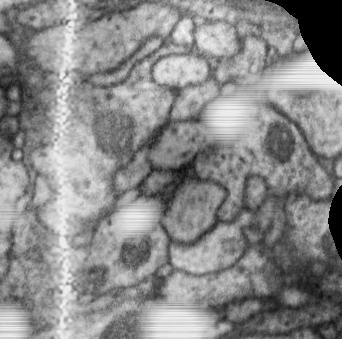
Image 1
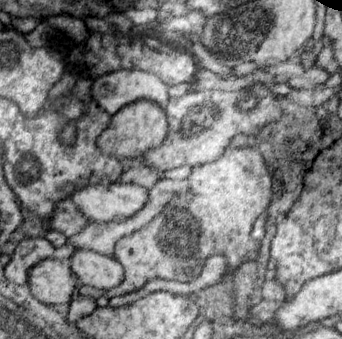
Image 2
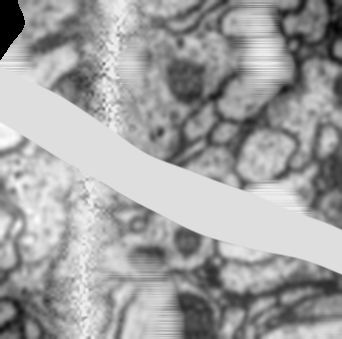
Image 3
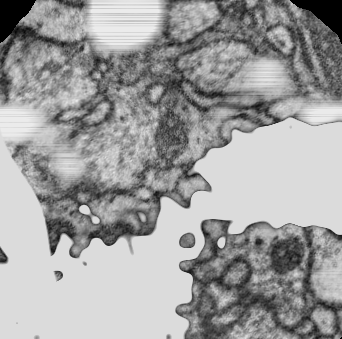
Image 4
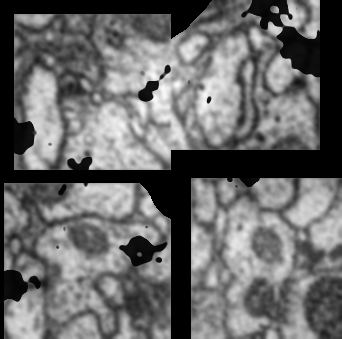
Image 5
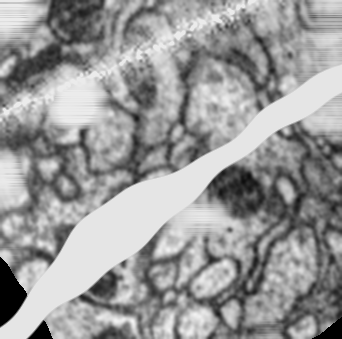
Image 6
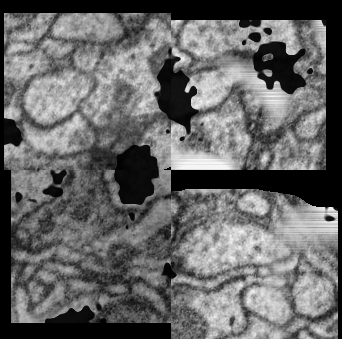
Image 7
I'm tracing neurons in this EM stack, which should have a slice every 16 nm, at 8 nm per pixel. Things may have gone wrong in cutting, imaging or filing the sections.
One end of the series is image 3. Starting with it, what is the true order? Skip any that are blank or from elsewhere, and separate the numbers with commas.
3, 5, 1, 4, 6, 2, 7

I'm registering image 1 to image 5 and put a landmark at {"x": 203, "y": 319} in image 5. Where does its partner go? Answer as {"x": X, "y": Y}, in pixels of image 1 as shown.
{"x": 40, "y": 268}

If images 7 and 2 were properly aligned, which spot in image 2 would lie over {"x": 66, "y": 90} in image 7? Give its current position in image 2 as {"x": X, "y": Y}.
{"x": 125, "y": 135}

